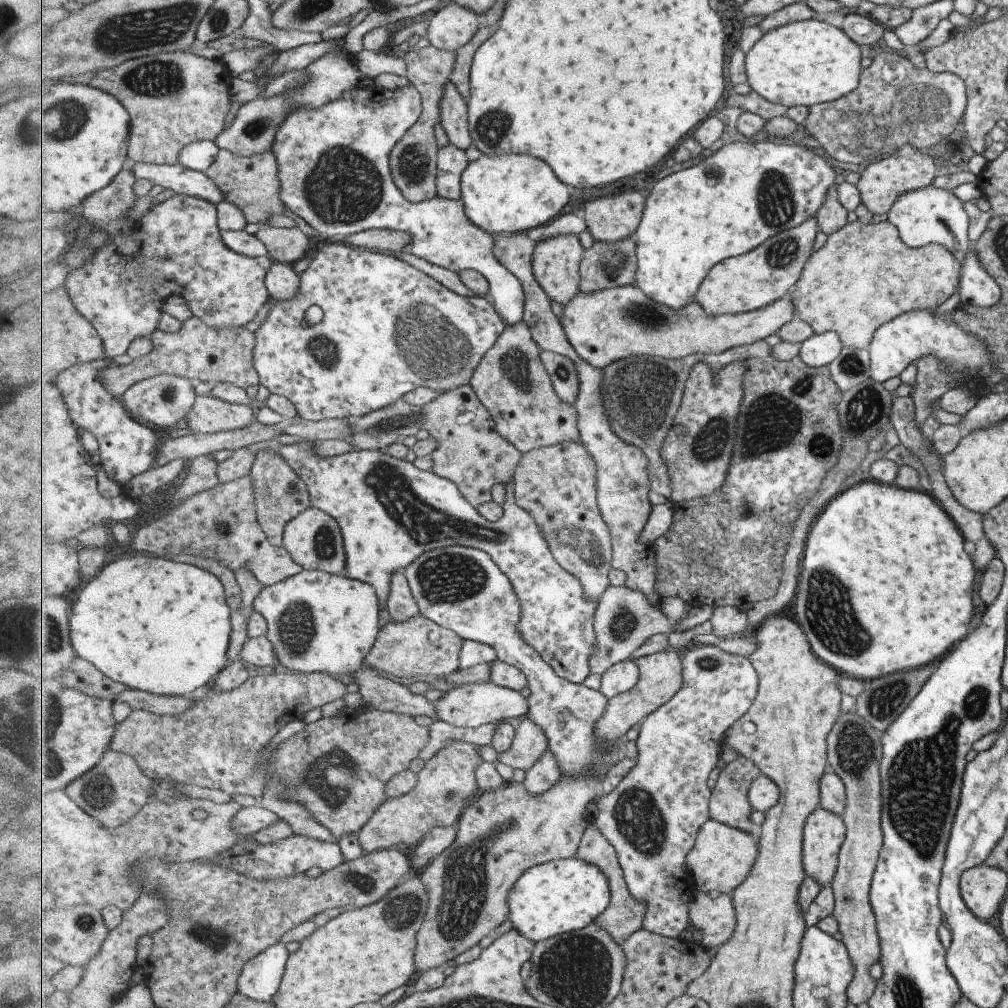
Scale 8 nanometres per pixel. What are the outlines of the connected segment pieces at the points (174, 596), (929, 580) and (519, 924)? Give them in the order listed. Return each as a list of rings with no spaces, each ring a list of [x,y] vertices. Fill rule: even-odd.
[[[129,556],[107,564],[94,580],[74,596],[74,599],[76,602],[72,606],[69,628],[71,630],[71,644],[73,644],[76,655],[91,662],[111,680],[127,685],[129,689],[141,690],[156,697],[190,696],[191,692],[195,692],[197,688],[213,683],[224,668],[229,665],[227,658],[229,658],[232,638],[231,608],[227,604],[227,596],[225,596],[225,588],[221,584],[221,580],[207,570],[201,570],[201,568],[190,564],[177,564],[177,562],[171,562],[166,557]]]
[[[871,480],[856,483],[856,485],[844,488],[843,492],[828,502],[827,506],[821,510],[821,514],[809,526],[806,537],[800,560],[799,594],[795,602],[795,612],[797,612],[798,624],[802,632],[806,634],[806,640],[814,655],[827,666],[831,664],[831,668],[843,672],[843,675],[869,682],[889,672],[917,668],[931,660],[939,661],[953,648],[953,644],[957,644],[956,641],[960,641],[965,636],[973,615],[971,582],[974,583],[975,568],[963,550],[964,539],[960,531],[930,493],[920,490],[903,490],[895,485],[885,486]]]
[[[574,857],[542,863],[528,870],[510,894],[509,918],[512,929],[539,943],[590,926],[610,904],[610,877],[599,866]]]

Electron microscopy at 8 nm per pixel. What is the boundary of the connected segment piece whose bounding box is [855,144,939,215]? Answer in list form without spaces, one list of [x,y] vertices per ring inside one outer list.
[[[903,144],[903,148],[897,148],[891,156],[879,160],[875,164],[869,164],[863,169],[855,186],[859,192],[860,203],[871,214],[881,215],[887,213],[897,196],[901,196],[907,190],[924,188],[932,184],[938,174],[939,170],[934,159],[927,151],[921,151],[919,148],[911,148],[909,144]]]

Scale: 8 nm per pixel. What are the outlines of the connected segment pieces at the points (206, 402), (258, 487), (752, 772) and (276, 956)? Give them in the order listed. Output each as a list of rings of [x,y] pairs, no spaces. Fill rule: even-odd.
[[[211,395],[200,396],[189,412],[187,427],[195,433],[211,434],[241,430],[256,421],[256,409],[252,405],[230,404]]]
[[[265,450],[263,454],[259,452],[250,475],[255,490],[258,522],[267,534],[271,544],[282,546],[284,545],[284,530],[286,525],[299,516],[299,514],[312,507],[307,484],[285,462],[285,458],[281,454],[277,454],[277,452],[273,452],[273,450],[269,450],[269,452]]]
[[[742,755],[725,766],[712,790],[710,808],[713,819],[758,835],[759,829],[751,822],[754,809],[749,804],[749,790],[760,775],[759,766]]]
[[[281,942],[251,958],[241,970],[239,993],[261,1002],[272,1002],[282,986],[289,959],[289,949]]]

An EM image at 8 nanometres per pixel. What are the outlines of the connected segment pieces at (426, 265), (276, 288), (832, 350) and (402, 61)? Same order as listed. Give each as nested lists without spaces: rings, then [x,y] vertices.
[[[399,251],[397,254],[397,258],[411,264],[411,266],[415,266],[417,270],[421,270],[421,272],[425,272],[427,276],[431,276],[431,278],[435,278],[437,282],[441,282],[445,288],[449,288],[449,290],[453,290],[455,294],[459,294],[459,296],[473,296],[473,297],[481,297],[475,296],[469,288],[467,288],[458,277],[458,274],[454,271],[449,271],[448,269],[444,269],[439,267],[438,265],[433,265],[428,261],[417,258],[413,256],[413,254],[408,254],[405,251]]]
[[[274,263],[266,278],[271,298],[278,301],[293,300],[301,290],[301,273],[293,272],[292,264]]]
[[[835,332],[813,334],[800,343],[799,358],[805,366],[819,367],[829,365],[841,351],[839,338]]]
[[[365,48],[355,56],[359,68],[371,78],[377,78],[379,74],[386,72],[406,76],[408,64],[405,58],[397,58],[391,54],[367,51]]]

